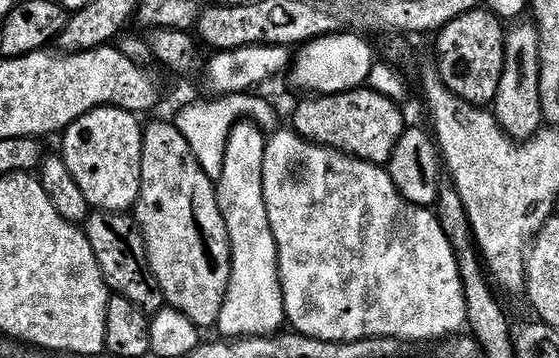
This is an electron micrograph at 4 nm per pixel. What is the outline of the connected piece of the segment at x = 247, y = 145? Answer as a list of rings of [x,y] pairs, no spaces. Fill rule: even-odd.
[[[244,121],[236,125],[227,138],[225,165],[221,165],[221,177],[217,181],[219,208],[221,217],[225,217],[225,229],[229,229],[231,246],[229,289],[225,293],[225,305],[221,305],[221,317],[217,324],[217,331],[227,341],[271,337],[282,332],[287,323],[277,265],[277,243],[273,241],[269,212],[265,210],[263,174],[267,141],[268,136],[257,124]]]

